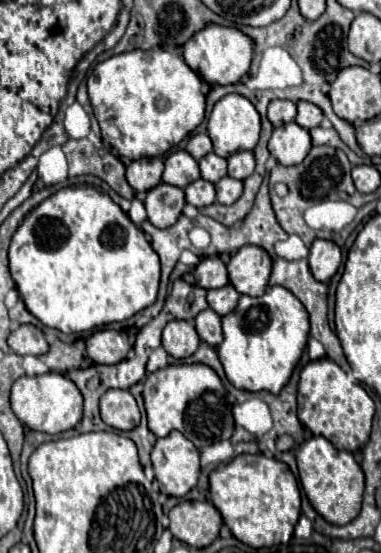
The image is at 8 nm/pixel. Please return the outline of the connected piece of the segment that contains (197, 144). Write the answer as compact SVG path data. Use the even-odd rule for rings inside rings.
M194 134L194 136L190 136L190 140L186 144L186 152L194 160L204 158L208 152L212 152L212 140L210 140L210 136L208 134Z

